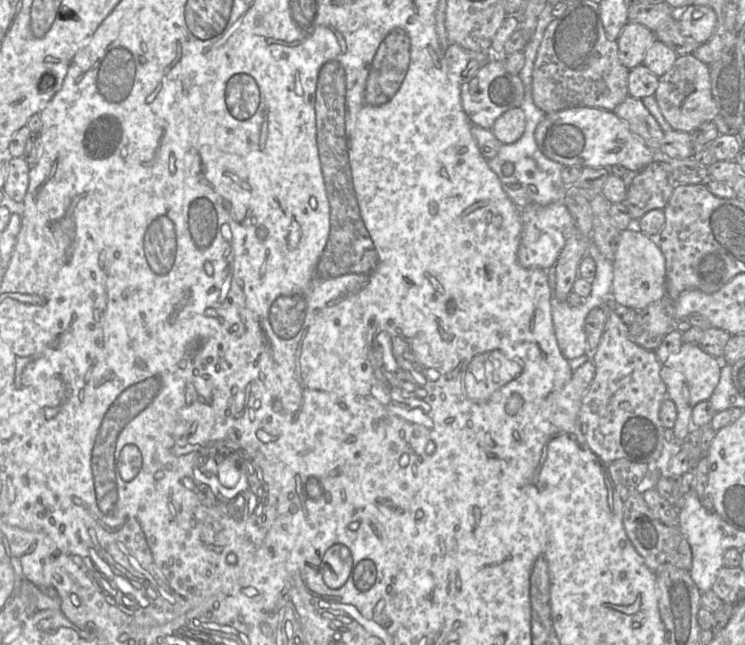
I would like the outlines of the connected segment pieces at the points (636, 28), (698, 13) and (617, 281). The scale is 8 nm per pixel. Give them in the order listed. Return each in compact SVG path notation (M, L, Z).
M628 22L618 39L618 56L629 70L643 64L647 49L656 40L655 32L637 22Z
M688 5L677 13L677 21L684 36L703 44L714 33L717 17L709 6Z
M635 225L622 231L613 261L612 298L618 305L641 310L665 296L666 267L659 234L648 236Z

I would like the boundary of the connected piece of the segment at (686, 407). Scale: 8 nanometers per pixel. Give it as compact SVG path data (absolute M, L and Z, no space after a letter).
M683 343L678 352L669 355L668 359L662 364L660 377L667 387L667 397L676 405L677 419L673 427L675 442L684 442L688 433L692 429L693 408L702 401L710 399L714 389L718 385L721 375L722 362L704 352L699 345Z

